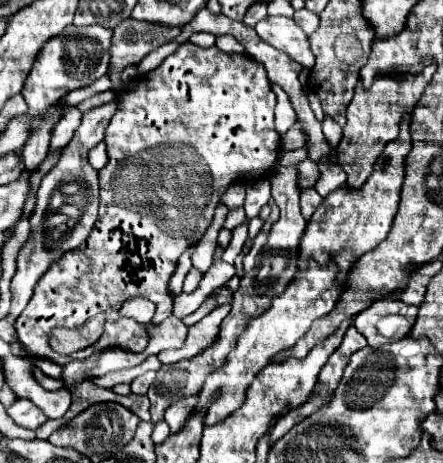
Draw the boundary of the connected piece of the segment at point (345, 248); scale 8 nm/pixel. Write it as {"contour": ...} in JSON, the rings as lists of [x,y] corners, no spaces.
{"contour":[[[409,116],[401,122],[401,132],[393,144],[387,144],[381,158],[373,166],[373,174],[359,190],[339,188],[329,194],[321,206],[315,210],[311,220],[307,222],[307,230],[301,238],[299,246],[299,270],[305,270],[309,262],[317,262],[319,266],[337,266],[337,280],[343,280],[351,260],[359,258],[361,254],[373,250],[389,232],[393,216],[399,204],[399,192],[403,184],[403,162],[407,152],[411,150],[411,134],[409,134]]]}

